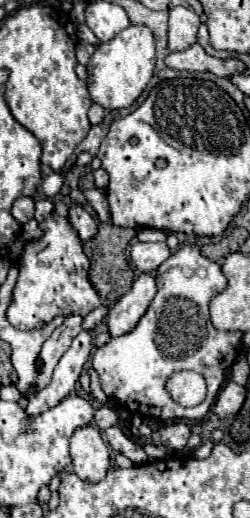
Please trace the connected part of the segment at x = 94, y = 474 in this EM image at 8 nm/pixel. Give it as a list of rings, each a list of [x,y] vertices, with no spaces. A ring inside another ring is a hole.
[[[80,426],[70,438],[72,470],[86,482],[100,482],[110,468],[108,446],[100,430],[94,426]]]

